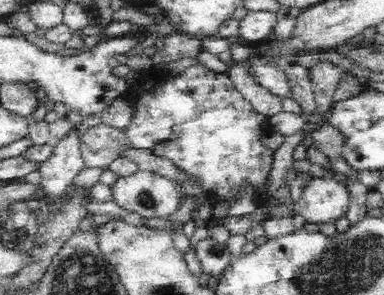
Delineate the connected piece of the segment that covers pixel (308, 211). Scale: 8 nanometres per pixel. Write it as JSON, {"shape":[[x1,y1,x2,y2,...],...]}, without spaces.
{"shape":[[310,177,303,193,294,203,294,213,314,224,336,224,346,216,350,206,350,191,340,177]]}

